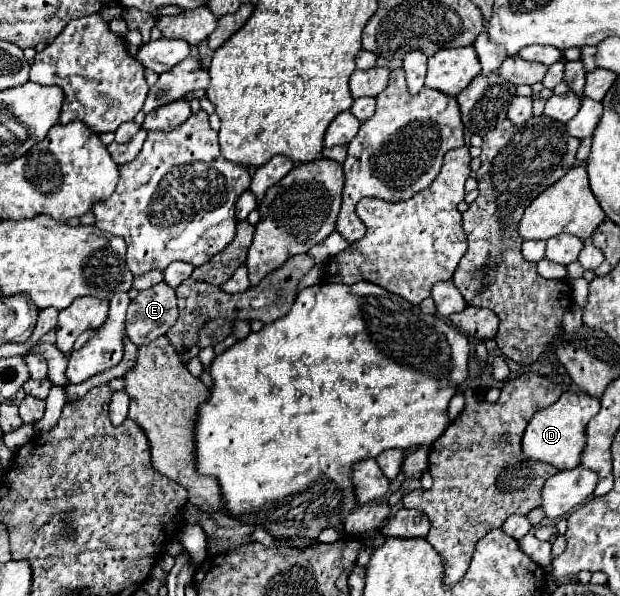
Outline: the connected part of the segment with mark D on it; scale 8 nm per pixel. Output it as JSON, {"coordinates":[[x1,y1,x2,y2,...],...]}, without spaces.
{"coordinates":[[564,392,558,398,558,402,538,410,528,422,522,438,522,450,526,458,548,462,558,470,576,468,586,448,586,424,598,412,600,412,600,398,594,398,586,392]]}

